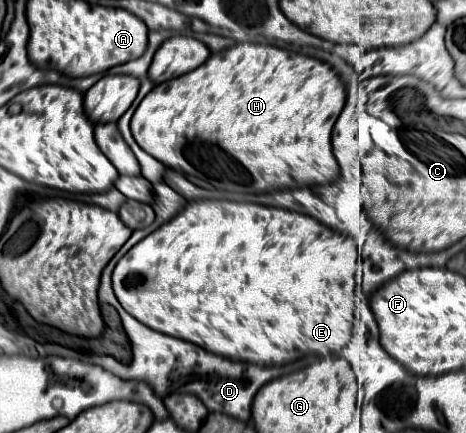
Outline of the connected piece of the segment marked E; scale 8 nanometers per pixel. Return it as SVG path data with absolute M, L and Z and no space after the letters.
M195 200L189 202L175 218L159 226L147 238L137 242L115 266L113 270L113 290L119 304L141 324L175 336L179 340L187 340L191 344L201 346L207 352L225 356L229 360L249 362L257 366L283 365L281 356L289 354L289 344L303 354L329 356L337 354L351 340L351 318L353 318L353 298L355 298L355 262L359 258L359 246L351 236L343 236L325 224L313 220L311 216L289 212L283 208L269 208L249 202L219 202L219 200Z

